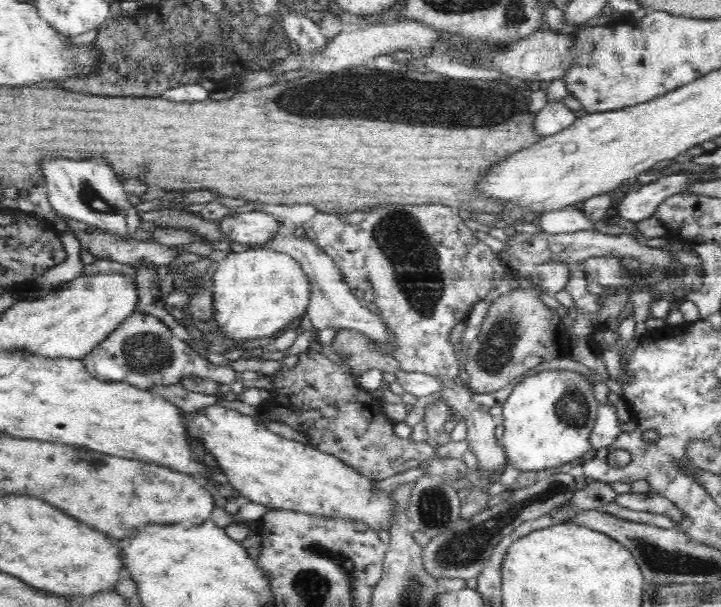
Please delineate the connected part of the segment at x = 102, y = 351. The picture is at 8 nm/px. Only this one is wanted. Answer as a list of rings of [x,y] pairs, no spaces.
[[[134,311],[114,332],[108,334],[104,340],[100,341],[86,356],[81,359],[88,371],[94,378],[101,381],[110,381],[114,383],[128,383],[132,387],[138,387],[143,391],[152,391],[153,386],[169,384],[178,384],[182,378],[189,376],[198,376],[200,378],[210,378],[218,383],[230,384],[238,372],[232,370],[230,366],[214,366],[208,362],[208,359],[200,358],[188,342],[184,344],[182,340],[174,338],[174,334],[164,326],[164,321],[152,313],[142,313]]]

